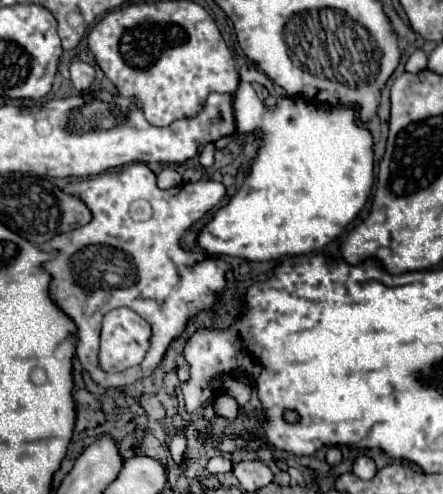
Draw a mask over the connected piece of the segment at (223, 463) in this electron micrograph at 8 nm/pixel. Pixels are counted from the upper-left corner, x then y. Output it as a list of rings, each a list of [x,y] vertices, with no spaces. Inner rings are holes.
[[[218,456],[209,459],[206,470],[212,475],[218,475],[230,472],[232,470],[232,467],[233,463],[230,459]]]

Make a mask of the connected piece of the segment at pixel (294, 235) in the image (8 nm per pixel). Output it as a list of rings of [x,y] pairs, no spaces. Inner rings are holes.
[[[241,82],[233,94],[235,132],[259,134],[261,146],[251,164],[251,172],[235,196],[221,206],[197,236],[197,246],[211,256],[235,256],[249,262],[281,260],[305,252],[317,252],[333,242],[343,228],[355,220],[365,206],[375,174],[373,174],[373,136],[357,120],[353,106],[323,106],[305,102],[303,98],[283,96],[275,106],[259,100],[249,82]]]

